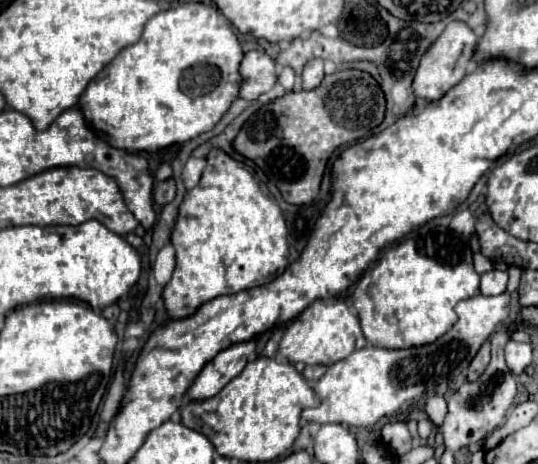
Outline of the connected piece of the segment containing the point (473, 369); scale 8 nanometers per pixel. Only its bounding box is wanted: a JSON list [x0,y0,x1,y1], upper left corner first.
[467,342,489,382]

